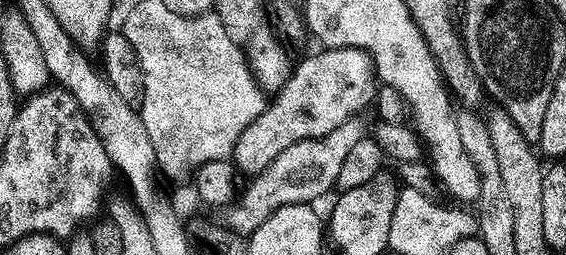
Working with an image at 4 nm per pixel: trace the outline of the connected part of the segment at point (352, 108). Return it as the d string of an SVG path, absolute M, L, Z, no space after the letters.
M330 47L320 49L317 55L308 55L297 62L291 77L285 81L280 90L275 92L271 101L265 106L264 112L250 123L236 142L234 162L245 176L257 175L282 149L294 145L303 139L317 139L342 125L350 118L359 116L364 106L375 100L378 90L376 67L372 63L372 56L361 47Z

